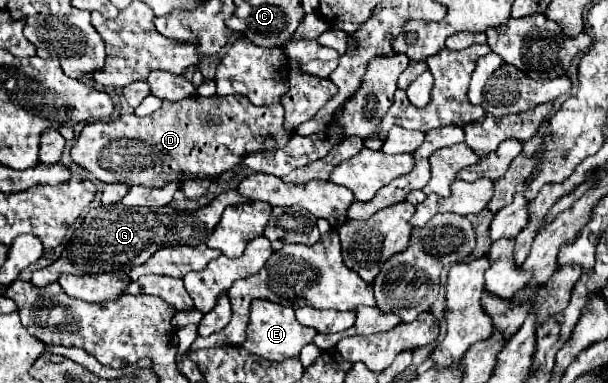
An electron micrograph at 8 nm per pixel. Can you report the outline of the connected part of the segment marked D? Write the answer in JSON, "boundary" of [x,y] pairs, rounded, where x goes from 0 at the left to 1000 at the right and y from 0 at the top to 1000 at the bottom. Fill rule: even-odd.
{"boundary":[[[380,245],[380,251],[350,251],[350,256],[327,256],[311,251],[311,261],[278,266],[268,261],[265,282],[252,292],[248,303],[229,308],[222,298],[199,298],[192,313],[183,319],[150,319],[140,324],[130,360],[123,366],[123,381],[117,386],[117,413],[127,433],[143,444],[150,460],[156,460],[166,475],[199,475],[209,486],[235,480],[235,486],[268,486],[275,470],[294,460],[294,470],[304,470],[304,454],[324,454],[334,460],[363,460],[377,449],[383,433],[393,428],[396,407],[410,397],[429,397],[433,360],[439,350],[449,350],[456,360],[456,386],[465,386],[475,366],[475,350],[465,339],[465,282],[462,272],[449,277],[419,277],[403,251]]]}

